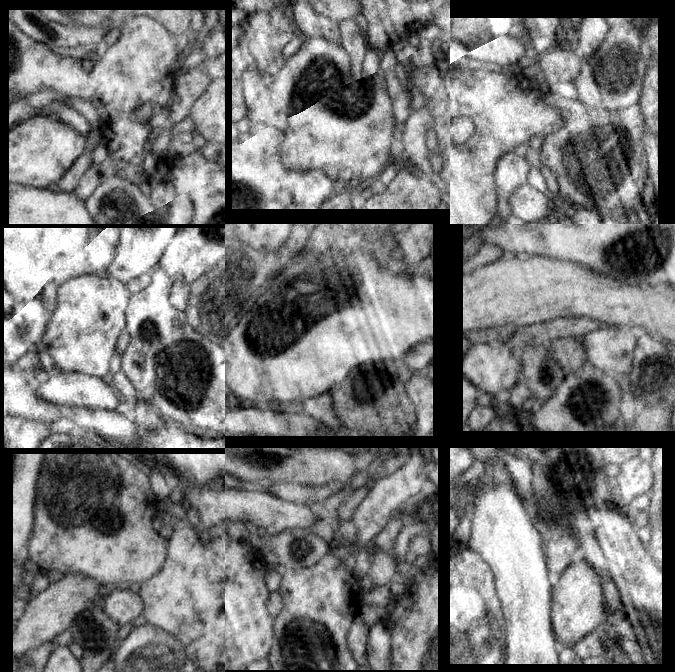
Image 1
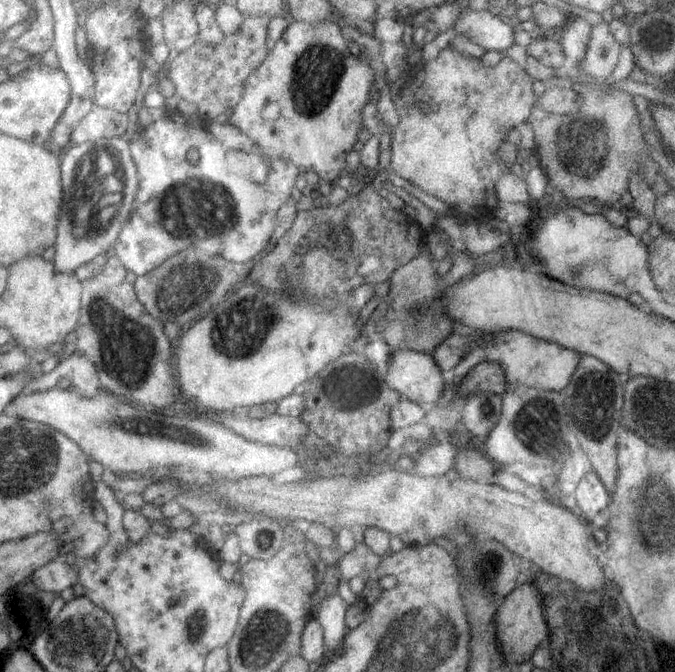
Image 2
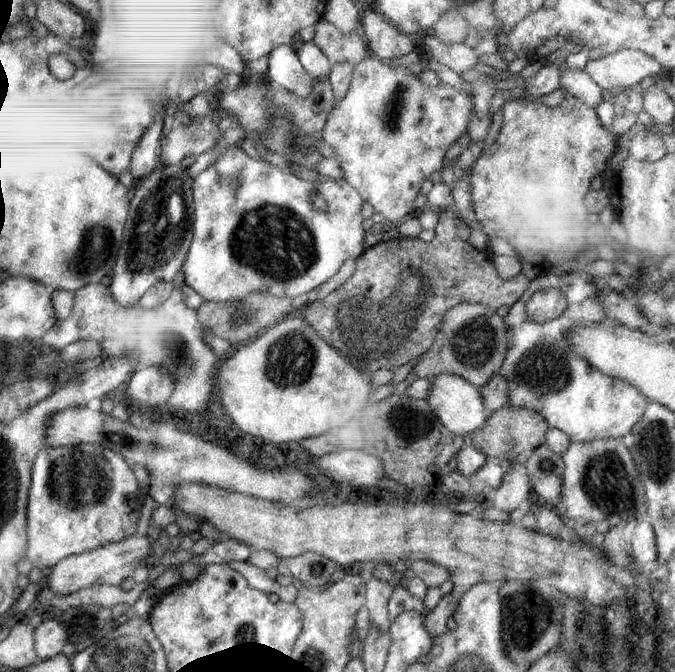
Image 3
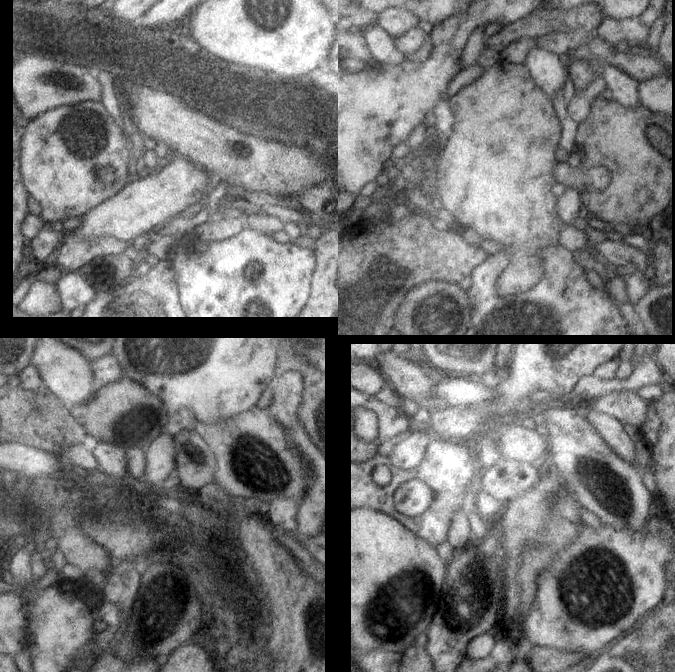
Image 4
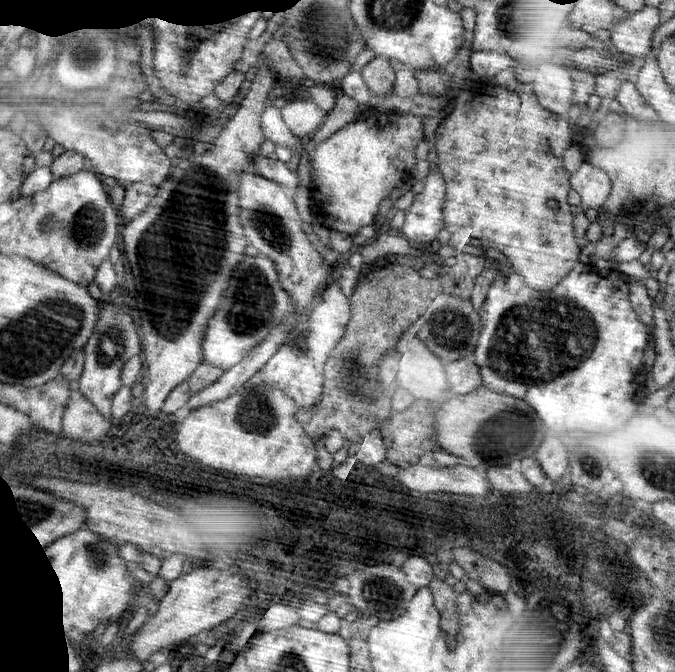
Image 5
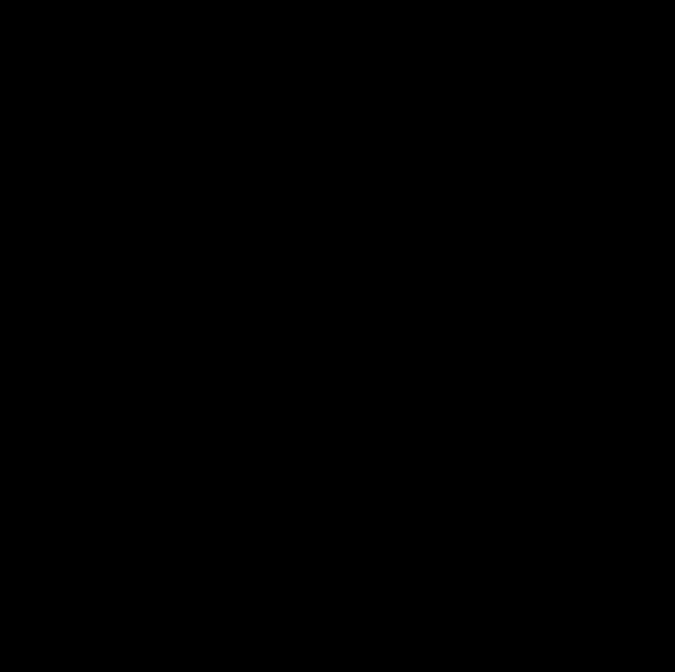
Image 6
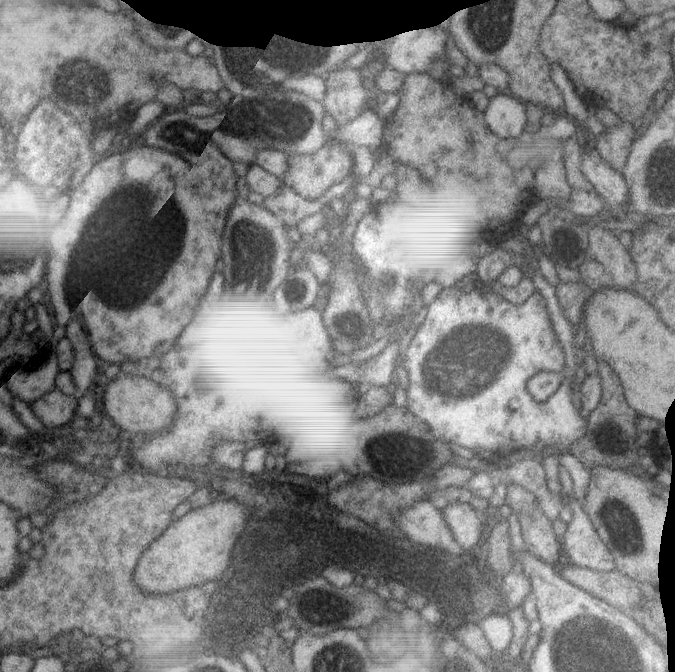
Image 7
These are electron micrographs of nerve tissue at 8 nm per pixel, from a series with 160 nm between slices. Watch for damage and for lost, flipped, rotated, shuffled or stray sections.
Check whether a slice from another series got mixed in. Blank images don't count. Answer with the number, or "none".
none

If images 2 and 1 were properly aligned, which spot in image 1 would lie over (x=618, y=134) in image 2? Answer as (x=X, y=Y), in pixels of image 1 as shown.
(x=642, y=150)

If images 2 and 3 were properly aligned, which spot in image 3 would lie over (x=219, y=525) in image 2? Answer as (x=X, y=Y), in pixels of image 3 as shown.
(x=269, y=553)

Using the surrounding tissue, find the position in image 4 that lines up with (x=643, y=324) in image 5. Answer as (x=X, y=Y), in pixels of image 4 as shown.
(x=624, y=328)

